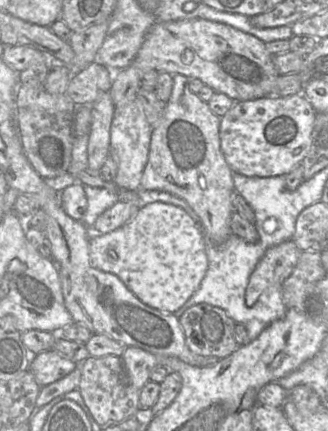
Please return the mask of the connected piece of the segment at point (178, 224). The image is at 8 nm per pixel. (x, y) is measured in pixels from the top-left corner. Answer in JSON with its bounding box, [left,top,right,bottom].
[89,202,208,312]

